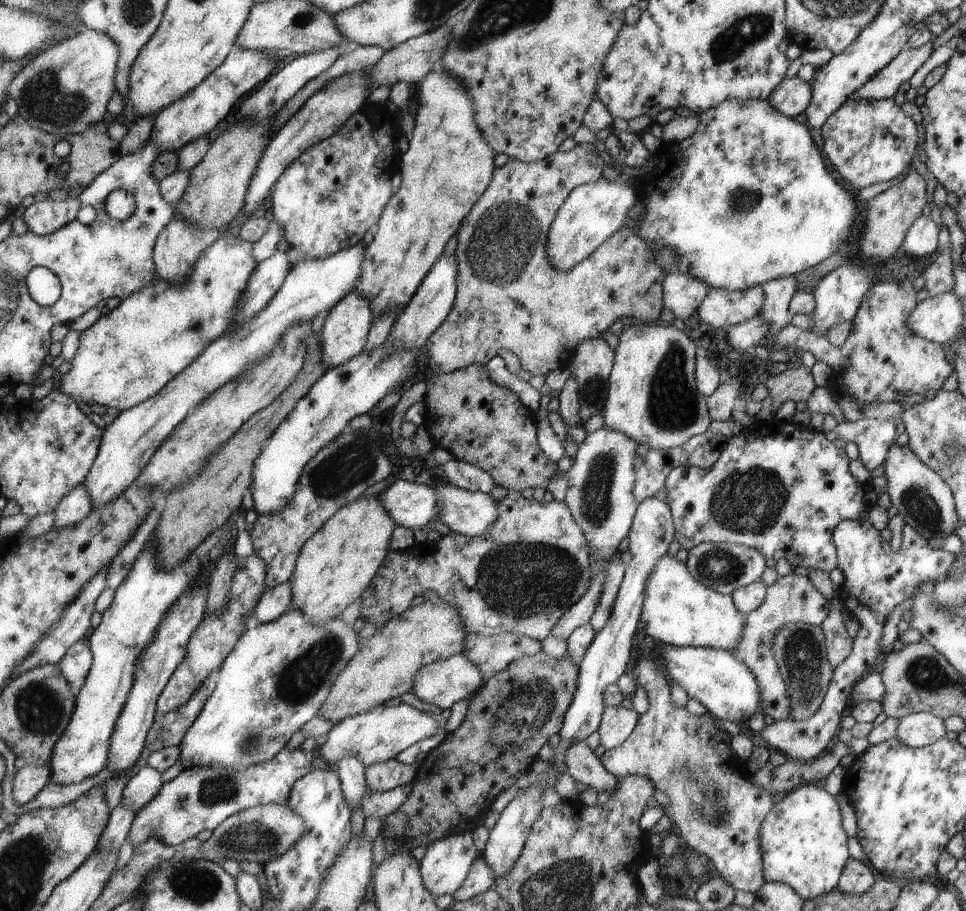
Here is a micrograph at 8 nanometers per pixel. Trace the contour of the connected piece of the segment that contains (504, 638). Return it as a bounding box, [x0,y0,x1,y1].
[463,632,541,681]

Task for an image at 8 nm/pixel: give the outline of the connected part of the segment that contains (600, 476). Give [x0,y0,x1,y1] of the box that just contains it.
[550,428,639,640]

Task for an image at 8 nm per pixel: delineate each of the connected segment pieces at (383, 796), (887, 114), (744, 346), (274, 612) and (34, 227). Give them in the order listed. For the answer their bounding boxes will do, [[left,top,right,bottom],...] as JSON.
[[362,783,412,821],[821,98,918,190],[726,316,770,351],[253,583,292,624],[22,196,82,236]]

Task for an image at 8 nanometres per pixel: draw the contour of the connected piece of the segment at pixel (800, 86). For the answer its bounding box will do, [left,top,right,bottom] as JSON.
[766,76,813,118]

